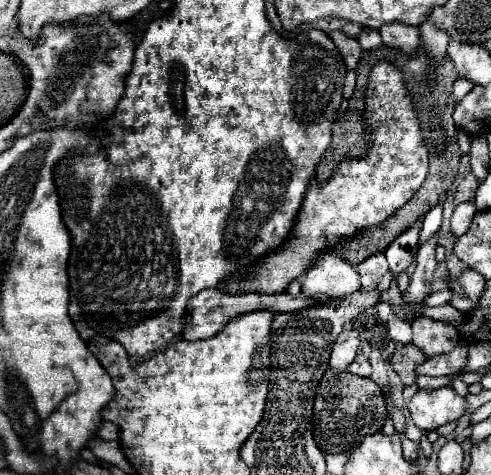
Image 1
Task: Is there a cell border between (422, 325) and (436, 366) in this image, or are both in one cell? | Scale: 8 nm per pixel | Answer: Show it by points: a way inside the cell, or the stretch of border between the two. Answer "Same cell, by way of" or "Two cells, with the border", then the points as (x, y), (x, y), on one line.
Two cells, with the border (427, 357), (439, 356), (440, 354), (447, 354), (448, 352), (451, 352), (458, 344), (460, 344), (462, 340)

